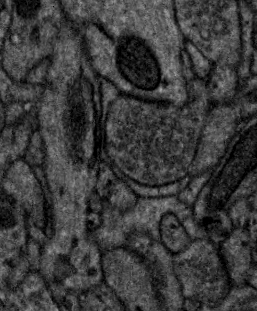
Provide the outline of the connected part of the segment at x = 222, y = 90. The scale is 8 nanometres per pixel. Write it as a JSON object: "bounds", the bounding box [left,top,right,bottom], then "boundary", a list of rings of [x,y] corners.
{"bounds":[206,64,239,104],"boundary":[[[213,64],[206,81],[213,104],[231,102],[239,88],[237,68],[228,65]]]}

